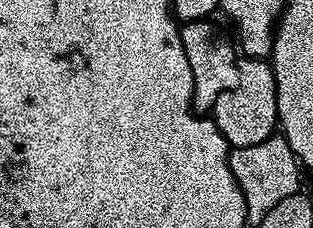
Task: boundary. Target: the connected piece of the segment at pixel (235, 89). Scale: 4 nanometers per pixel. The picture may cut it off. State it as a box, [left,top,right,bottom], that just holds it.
[212,57,278,148]

